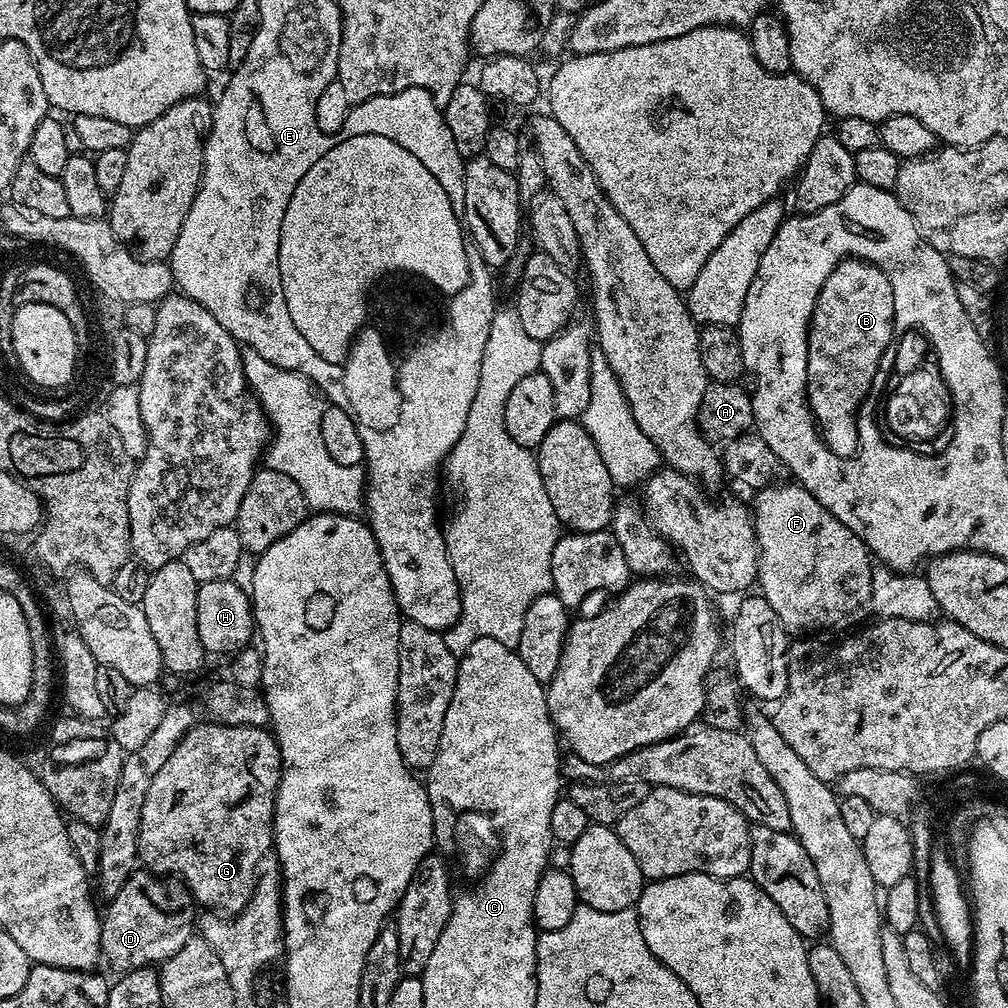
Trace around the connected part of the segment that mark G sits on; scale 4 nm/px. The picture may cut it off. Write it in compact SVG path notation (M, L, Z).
M215 722L197 723L185 736L182 742L166 758L166 766L154 774L154 782L150 782L150 791L146 794L146 802L142 806L142 822L140 823L140 854L145 869L157 874L171 874L181 878L188 885L188 891L197 905L205 904L208 910L225 910L227 913L240 912L250 898L253 897L252 883L256 880L256 867L264 860L264 855L271 853L274 848L272 835L272 821L276 818L276 791L280 785L280 747L276 744L276 737L267 727L234 726Z

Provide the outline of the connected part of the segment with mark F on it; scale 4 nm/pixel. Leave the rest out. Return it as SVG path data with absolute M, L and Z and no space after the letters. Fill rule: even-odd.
M772 484L761 489L752 504L759 546L757 585L785 629L832 628L858 621L870 608L874 569L871 553L860 538L843 526L816 498L800 485Z

